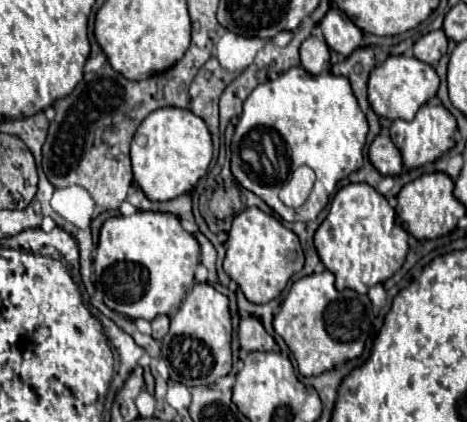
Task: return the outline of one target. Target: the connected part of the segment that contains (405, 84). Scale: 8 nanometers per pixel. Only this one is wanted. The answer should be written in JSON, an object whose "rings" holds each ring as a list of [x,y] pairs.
{"rings":[[[389,56],[371,72],[367,100],[373,112],[381,118],[411,120],[419,110],[419,106],[423,106],[429,98],[437,94],[437,88],[439,88],[439,76],[431,66],[427,66],[425,62],[419,62],[417,58]]]}

